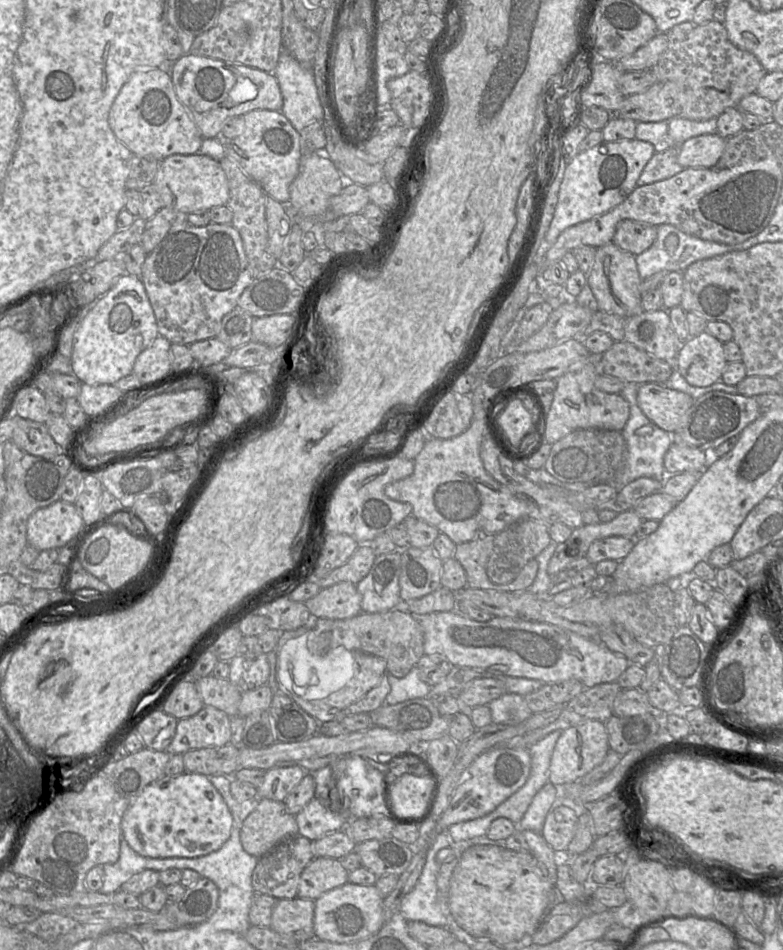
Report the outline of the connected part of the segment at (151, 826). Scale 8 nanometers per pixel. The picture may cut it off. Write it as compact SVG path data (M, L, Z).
M187 771L164 775L147 785L135 799L128 799L129 807L122 817L121 831L129 846L139 855L149 858L194 858L220 849L230 837L233 817L209 777Z

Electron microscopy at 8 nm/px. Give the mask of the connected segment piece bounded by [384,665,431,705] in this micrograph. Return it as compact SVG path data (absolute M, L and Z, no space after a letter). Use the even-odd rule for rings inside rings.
M416 665L402 678L397 678L390 673L386 673L386 676L390 684L390 692L384 700L386 705L429 696L431 687L421 680Z

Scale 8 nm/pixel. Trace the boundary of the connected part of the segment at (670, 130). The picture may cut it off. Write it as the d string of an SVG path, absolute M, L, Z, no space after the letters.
M674 117L668 121L638 122L636 125L635 139L651 143L656 152L645 165L636 185L644 186L671 178L680 173L683 167L678 163L678 147L688 139L703 134L718 134L717 118L711 118L706 121L694 121Z

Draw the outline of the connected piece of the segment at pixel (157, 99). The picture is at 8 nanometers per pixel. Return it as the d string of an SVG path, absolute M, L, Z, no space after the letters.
M165 66L137 70L131 75L112 104L109 125L134 156L154 157L158 161L173 154L196 154L204 139L189 111L178 100Z

